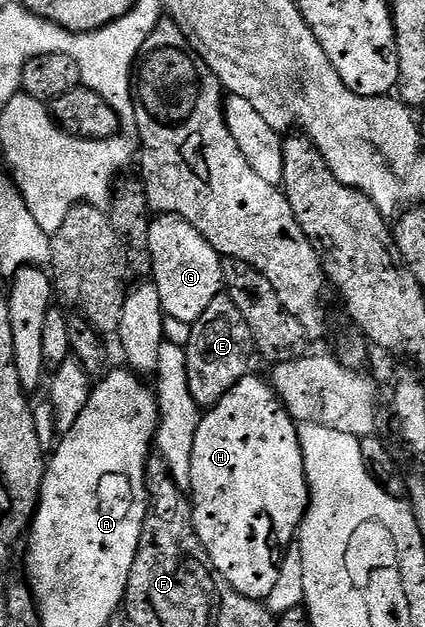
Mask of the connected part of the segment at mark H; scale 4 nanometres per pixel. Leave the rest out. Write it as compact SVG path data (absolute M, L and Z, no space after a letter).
M254 375L241 378L220 401L210 406L200 416L197 439L194 440L193 445L193 459L191 460L189 500L195 514L195 530L209 555L209 559L215 564L215 570L241 595L262 602L277 584L281 562L285 557L284 551L289 550L296 540L299 527L303 523L303 516L306 515L307 507L311 503L311 488L307 486L306 463L303 458L302 445L299 442L299 425L292 417L291 412L283 405L283 401L275 392L275 386L270 380L264 379L262 381L261 378L254 377Z

